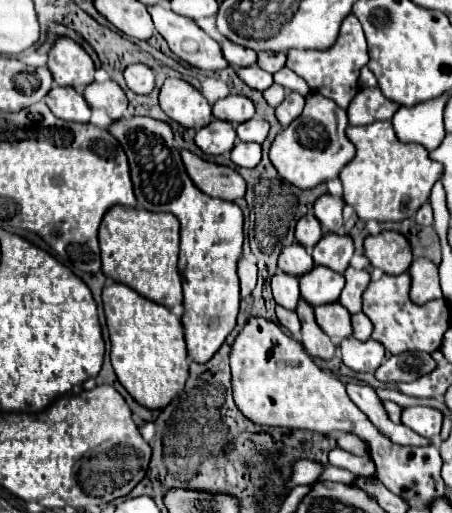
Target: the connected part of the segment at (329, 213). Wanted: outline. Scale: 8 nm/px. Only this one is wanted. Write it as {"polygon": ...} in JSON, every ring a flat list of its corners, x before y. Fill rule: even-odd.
{"polygon":[[322,194,316,204,314,204,314,214,320,220,320,224,330,230,330,232,340,232,344,226,342,220,342,208,344,200,342,196,332,196,332,194]]}

